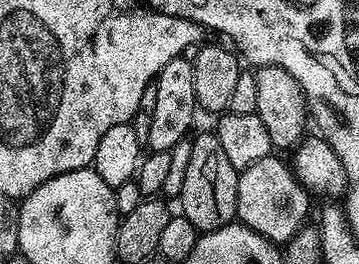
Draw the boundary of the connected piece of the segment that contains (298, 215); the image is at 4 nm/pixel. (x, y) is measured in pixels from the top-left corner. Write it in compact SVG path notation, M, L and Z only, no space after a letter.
M270 154L267 158L259 158L259 162L254 162L252 166L240 169L236 219L272 244L284 246L306 227L311 196L297 181L292 167L277 156L280 155Z

